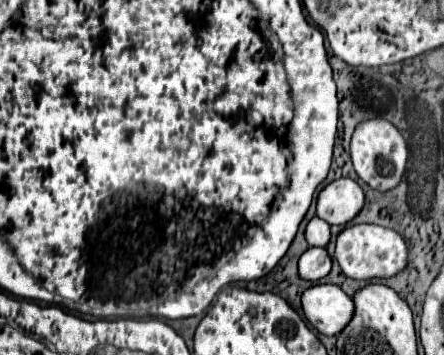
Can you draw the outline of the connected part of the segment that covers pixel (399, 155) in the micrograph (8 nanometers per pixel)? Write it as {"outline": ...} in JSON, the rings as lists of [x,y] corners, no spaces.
{"outline":[[[369,119],[363,121],[351,139],[351,161],[355,165],[357,175],[375,191],[391,191],[395,189],[407,167],[407,143],[403,135],[385,119]]]}

